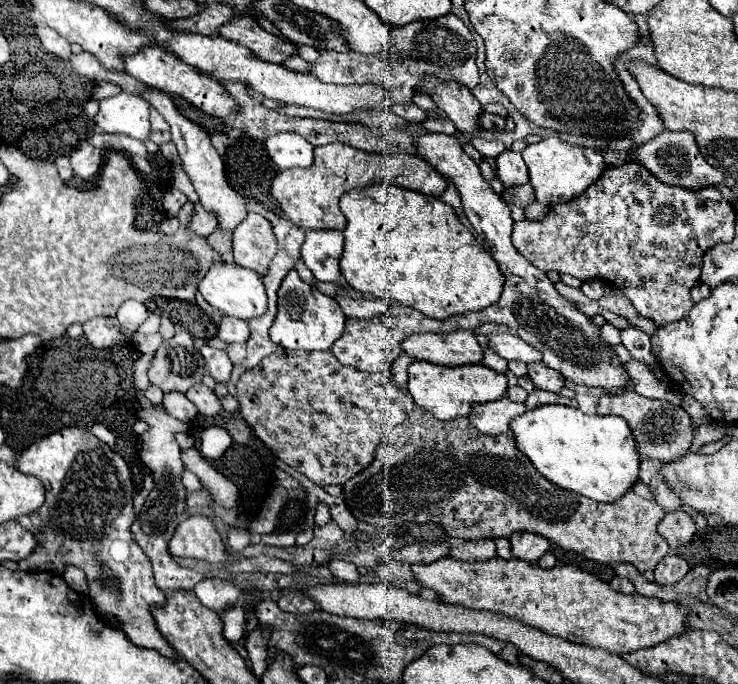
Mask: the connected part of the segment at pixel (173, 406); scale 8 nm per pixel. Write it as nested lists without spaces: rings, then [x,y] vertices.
[[[170,391],[170,393],[164,393],[164,409],[180,419],[180,421],[192,421],[196,417],[196,407],[186,399],[184,393],[176,393],[176,391]]]

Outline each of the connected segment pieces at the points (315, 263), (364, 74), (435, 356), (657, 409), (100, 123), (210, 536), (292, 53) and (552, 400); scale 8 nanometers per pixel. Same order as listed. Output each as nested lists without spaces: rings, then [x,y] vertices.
[[[308,231],[302,245],[302,259],[318,281],[338,281],[344,239],[340,231]]]
[[[444,15],[440,19],[416,21],[404,27],[390,29],[392,51],[388,55],[360,55],[360,53],[334,53],[320,51],[320,59],[314,63],[312,75],[324,83],[380,83],[394,103],[410,103],[414,95],[414,83],[420,83],[420,75],[436,75],[444,83],[456,81],[474,89],[478,85],[476,67],[476,41],[470,29],[456,15]]]
[[[472,331],[452,333],[416,333],[404,339],[402,351],[414,359],[432,361],[436,365],[470,365],[482,361],[482,347]]]
[[[632,389],[618,393],[618,395],[604,393],[598,401],[596,411],[598,411],[598,415],[618,415],[618,417],[626,419],[628,425],[632,427],[632,435],[636,439],[638,453],[642,457],[650,457],[660,463],[668,463],[668,461],[676,461],[676,459],[684,457],[694,441],[692,419],[682,407],[672,405],[668,401],[642,397]]]
[[[118,93],[100,101],[100,111],[94,117],[96,127],[102,133],[120,133],[134,139],[148,139],[150,133],[150,105],[130,93]]]
[[[190,515],[174,531],[168,551],[176,557],[194,557],[204,561],[226,561],[226,549],[212,519],[204,515]]]
[[[250,15],[234,17],[226,25],[222,25],[218,29],[218,33],[224,39],[242,43],[244,47],[248,47],[254,55],[258,55],[264,61],[268,59],[272,63],[284,63],[290,57],[298,57],[298,45],[296,43],[264,31]]]
[[[534,389],[532,393],[528,393],[528,399],[526,399],[526,407],[528,407],[528,409],[534,409],[534,407],[538,407],[538,405],[545,404],[570,405],[570,407],[578,408],[577,401],[564,399],[564,397],[562,397],[562,395],[558,393],[550,393],[550,391],[540,391],[540,389]]]

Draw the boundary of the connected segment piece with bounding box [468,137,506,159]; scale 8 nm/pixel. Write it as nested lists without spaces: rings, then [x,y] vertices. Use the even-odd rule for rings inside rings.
[[[472,137],[468,143],[474,145],[484,157],[494,157],[494,159],[506,149],[506,145],[502,141],[488,141],[488,139],[480,139],[480,137]]]

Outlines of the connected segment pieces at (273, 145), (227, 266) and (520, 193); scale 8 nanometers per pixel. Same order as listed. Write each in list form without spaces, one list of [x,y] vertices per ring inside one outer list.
[[[278,133],[266,139],[266,151],[280,169],[308,167],[314,161],[314,147],[296,133]]]
[[[226,261],[214,263],[200,281],[198,291],[212,307],[220,309],[224,315],[232,315],[248,321],[266,311],[266,291],[260,275],[256,275],[256,271],[248,271],[246,267],[240,267],[238,263],[226,263]]]
[[[526,183],[526,185],[504,187],[504,191],[502,191],[502,199],[504,199],[506,203],[514,203],[514,205],[518,205],[518,207],[522,207],[522,209],[536,201],[536,197],[534,197],[534,189],[532,189],[530,183]]]

